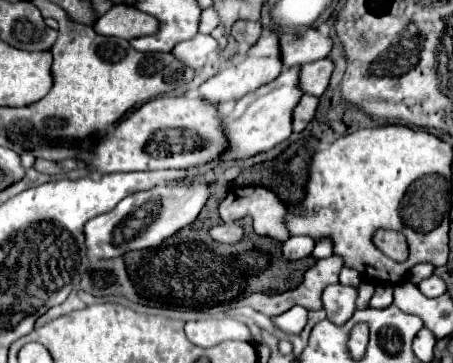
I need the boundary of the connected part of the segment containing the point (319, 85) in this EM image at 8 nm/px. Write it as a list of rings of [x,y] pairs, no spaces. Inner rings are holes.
[[[328,58],[304,64],[298,74],[298,88],[310,96],[316,96],[316,98],[322,96],[332,76],[332,70],[334,70],[334,64]]]

